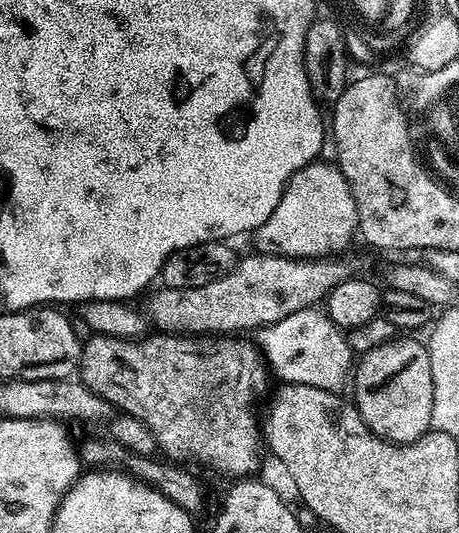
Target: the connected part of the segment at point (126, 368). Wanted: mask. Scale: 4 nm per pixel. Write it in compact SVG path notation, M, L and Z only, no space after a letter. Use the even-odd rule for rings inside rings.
M157 334L151 340L142 339L134 342L132 339L121 339L94 335L91 339L84 341L81 349L81 362L79 365L79 379L86 384L95 394L99 394L107 403L113 405L114 409L120 410L126 416L133 416L139 422L145 423L150 428L151 434L157 440L157 447L170 461L181 462L184 456L195 456L207 460L213 464L219 472L230 472L233 478L245 478L250 475L249 463L257 456L257 440L259 444L259 420L253 417L249 407L253 404L253 391L257 388L257 375L263 372L263 357L252 343L245 341L245 338L219 338L212 347L207 344L196 344L196 339L186 338L181 334Z

